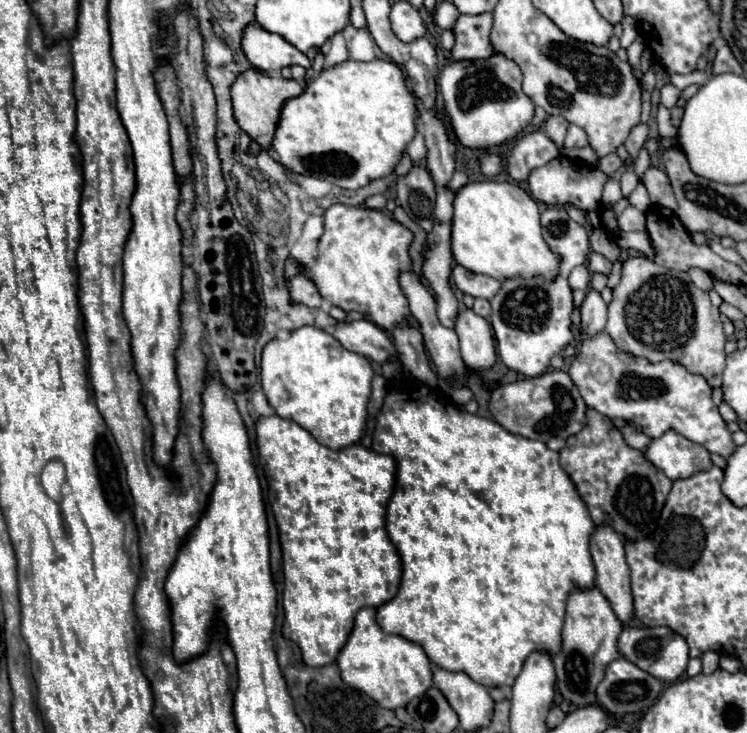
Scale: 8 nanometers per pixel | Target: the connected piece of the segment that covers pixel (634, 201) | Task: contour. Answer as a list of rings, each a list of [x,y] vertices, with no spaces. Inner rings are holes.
[[[639,184],[629,196],[627,196],[627,200],[629,200],[629,204],[631,206],[635,206],[637,210],[647,210],[649,206],[651,206],[651,202],[649,202],[649,196],[647,196],[647,190],[645,190],[645,186],[643,184]]]

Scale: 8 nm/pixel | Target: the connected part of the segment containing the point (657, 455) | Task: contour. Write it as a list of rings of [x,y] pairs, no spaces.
[[[665,432],[663,436],[651,440],[643,452],[647,462],[661,470],[667,478],[687,478],[699,470],[711,468],[709,452],[677,432]]]

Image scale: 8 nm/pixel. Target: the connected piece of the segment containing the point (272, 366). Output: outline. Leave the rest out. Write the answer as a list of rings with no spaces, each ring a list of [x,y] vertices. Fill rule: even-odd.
[[[315,326],[297,328],[285,340],[273,338],[263,348],[261,388],[267,402],[281,418],[297,422],[333,450],[351,446],[363,436],[371,378],[371,362],[365,356],[345,350],[329,332]]]

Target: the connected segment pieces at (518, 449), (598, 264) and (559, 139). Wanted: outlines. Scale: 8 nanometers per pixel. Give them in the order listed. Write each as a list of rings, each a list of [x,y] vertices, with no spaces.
[[[409,382],[407,386],[395,386],[389,390],[377,414],[371,440],[373,440],[371,444],[373,452],[389,454],[395,460],[399,460],[395,494],[387,506],[387,534],[403,562],[399,592],[393,600],[377,608],[377,624],[387,634],[397,634],[419,644],[425,650],[427,658],[439,668],[451,672],[465,672],[467,676],[471,676],[471,680],[487,688],[499,684],[511,686],[517,674],[521,672],[521,664],[533,650],[547,650],[555,654],[561,648],[561,628],[563,628],[565,602],[569,592],[573,588],[587,588],[587,586],[591,588],[595,584],[595,566],[589,554],[589,534],[593,532],[595,524],[587,512],[585,502],[579,498],[571,478],[559,466],[559,454],[555,458],[555,452],[549,450],[541,440],[529,440],[511,434],[495,420],[469,414],[457,404],[451,406],[445,404],[431,388],[419,382]]]
[[[591,252],[589,254],[589,270],[593,274],[605,274],[605,276],[609,276],[611,274],[611,262],[603,254]]]
[[[549,116],[545,120],[545,134],[561,148],[565,132],[567,132],[567,126],[569,126],[569,122],[563,116]]]

